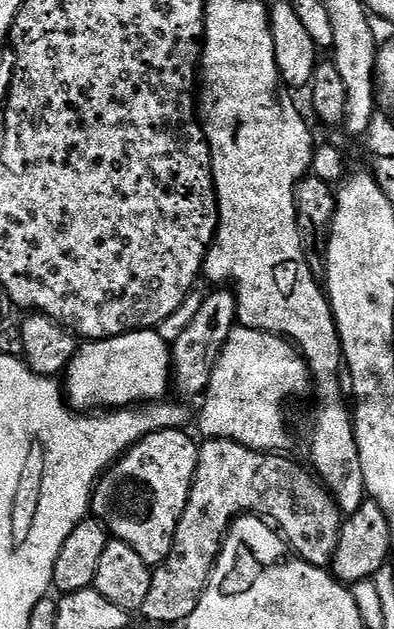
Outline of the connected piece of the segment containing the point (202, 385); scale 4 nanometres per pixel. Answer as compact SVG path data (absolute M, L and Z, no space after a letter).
M216 289L200 303L200 308L187 320L182 333L171 344L172 369L175 390L184 395L203 396L214 377L221 353L224 352L230 333L238 326L236 317L236 296L231 290Z

